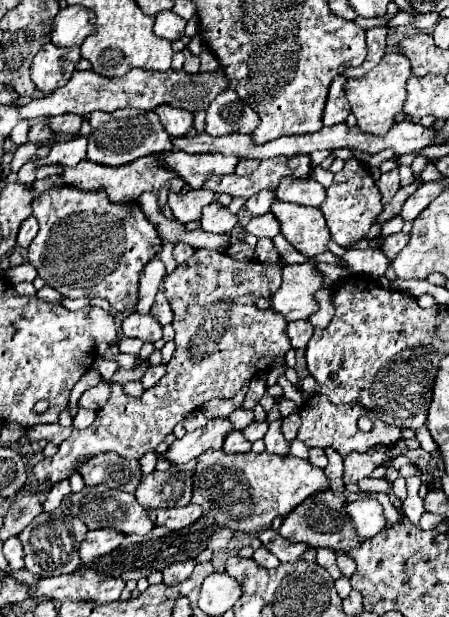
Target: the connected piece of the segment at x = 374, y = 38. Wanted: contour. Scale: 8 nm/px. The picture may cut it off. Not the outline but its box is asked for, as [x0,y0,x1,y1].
[344,27,387,78]

